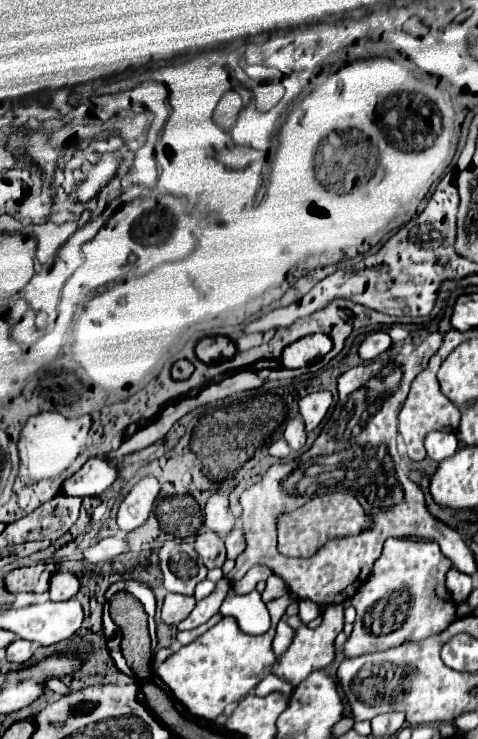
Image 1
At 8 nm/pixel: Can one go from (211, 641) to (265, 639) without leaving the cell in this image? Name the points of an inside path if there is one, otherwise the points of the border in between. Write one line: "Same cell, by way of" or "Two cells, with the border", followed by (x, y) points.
Same cell, by way of (228, 644), (240, 660)

